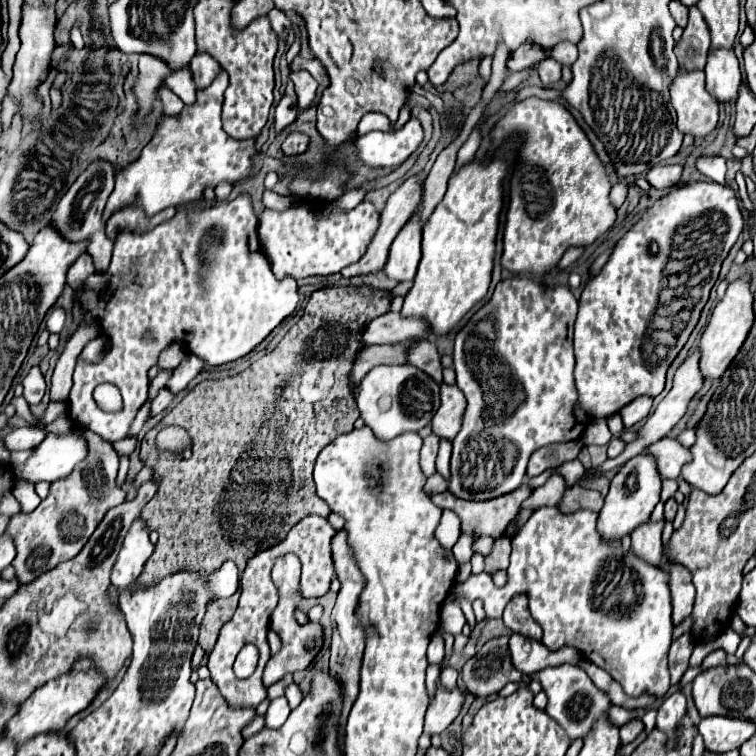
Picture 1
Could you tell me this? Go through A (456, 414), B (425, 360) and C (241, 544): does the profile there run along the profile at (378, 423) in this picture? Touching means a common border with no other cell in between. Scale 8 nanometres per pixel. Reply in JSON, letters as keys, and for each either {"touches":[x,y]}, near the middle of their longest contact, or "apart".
{"A":{"touches":[439,405]},"B":{"touches":[424,372]},"C":{"touches":[356,401]}}

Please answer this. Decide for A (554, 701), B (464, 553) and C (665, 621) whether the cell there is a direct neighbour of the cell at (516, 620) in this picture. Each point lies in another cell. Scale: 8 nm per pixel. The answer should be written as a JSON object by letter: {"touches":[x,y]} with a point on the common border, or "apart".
{"A":"apart","B":"apart","C":{"touches":[529,611]}}

